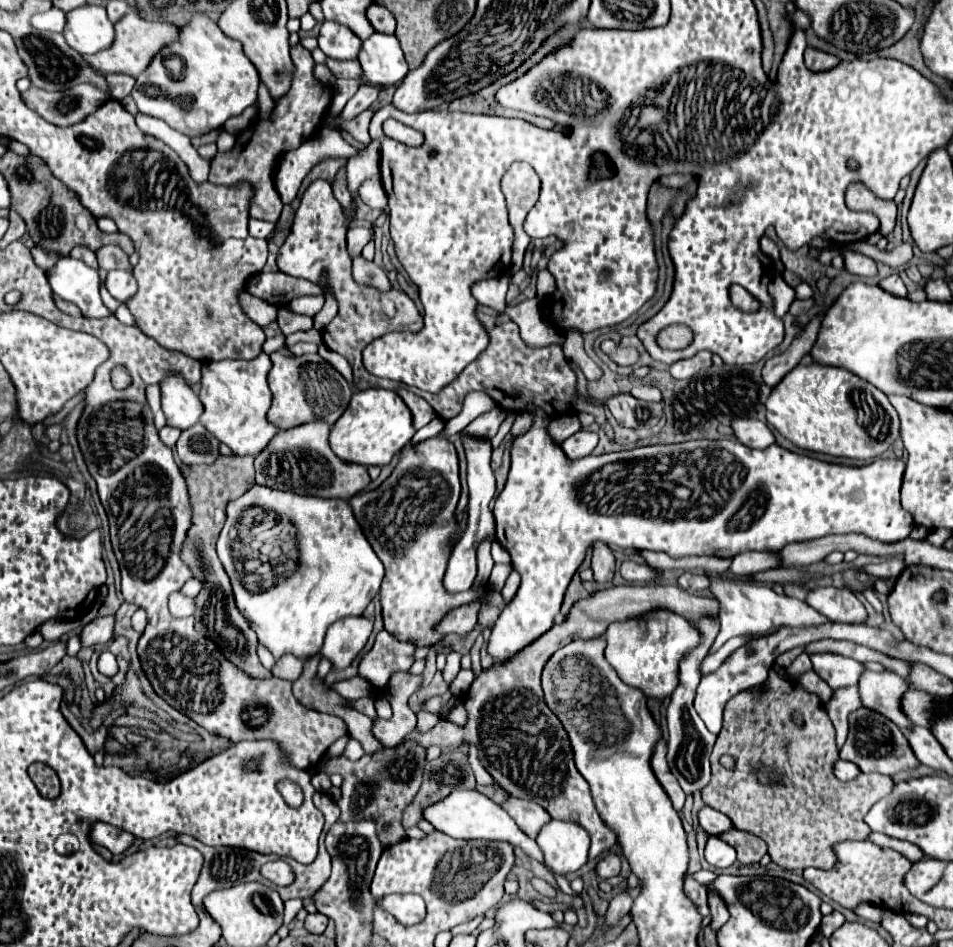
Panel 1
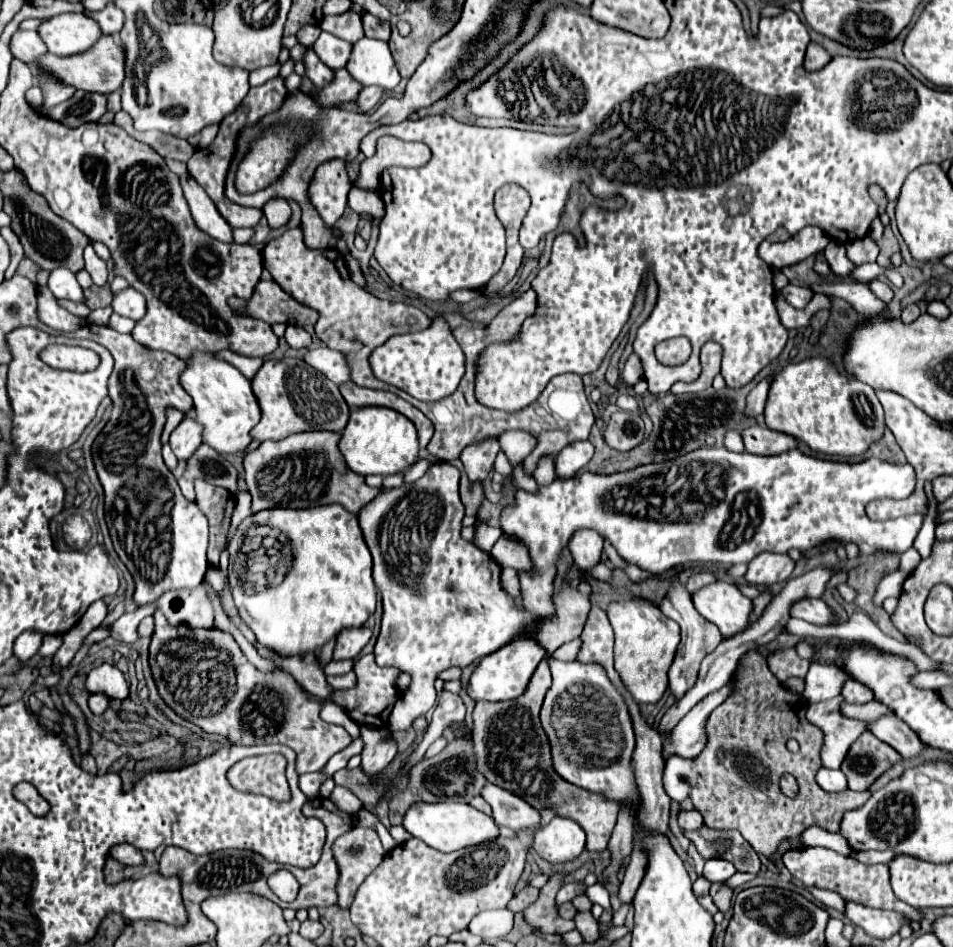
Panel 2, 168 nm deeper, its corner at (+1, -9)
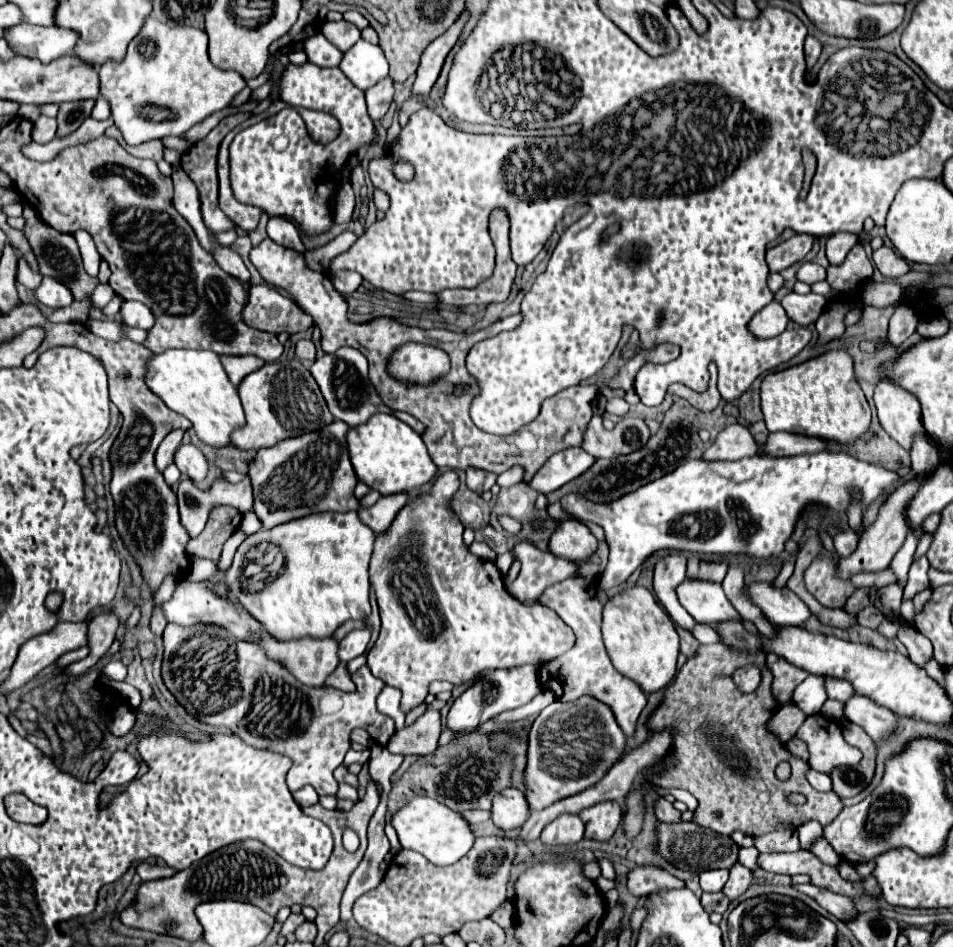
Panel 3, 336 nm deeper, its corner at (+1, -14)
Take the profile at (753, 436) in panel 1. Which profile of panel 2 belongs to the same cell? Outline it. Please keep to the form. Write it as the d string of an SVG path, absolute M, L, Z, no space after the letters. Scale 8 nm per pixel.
M759 425L747 427L741 435L743 435L745 451L753 455L779 455L797 447L797 441L793 437L779 435L777 431Z

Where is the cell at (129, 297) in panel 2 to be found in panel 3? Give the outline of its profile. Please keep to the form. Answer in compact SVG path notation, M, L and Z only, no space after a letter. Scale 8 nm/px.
M123 302L121 306L121 318L127 326L135 326L135 328L143 328L143 330L151 330L155 324L155 316L153 312L141 304L141 302Z

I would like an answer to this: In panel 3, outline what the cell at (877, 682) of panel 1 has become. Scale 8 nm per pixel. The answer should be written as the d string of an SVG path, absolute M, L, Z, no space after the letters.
M825 678L825 690L827 690L827 696L829 698L835 698L835 700L849 700L853 696L853 686L847 682L847 680L841 680L841 678Z

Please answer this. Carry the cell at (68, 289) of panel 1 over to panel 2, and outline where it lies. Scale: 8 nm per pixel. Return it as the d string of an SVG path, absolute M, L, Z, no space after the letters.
M57 267L51 271L49 275L49 289L57 299L69 299L75 303L85 303L85 295L81 285L75 279L75 273L65 269L65 267Z

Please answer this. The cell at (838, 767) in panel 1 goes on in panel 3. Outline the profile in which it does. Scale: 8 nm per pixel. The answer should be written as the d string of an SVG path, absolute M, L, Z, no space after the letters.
M809 770L807 772L807 780L809 780L809 784L815 788L815 790L819 790L819 792L829 792L831 790L831 778L827 776L827 774L823 774L823 772L817 772L817 770Z

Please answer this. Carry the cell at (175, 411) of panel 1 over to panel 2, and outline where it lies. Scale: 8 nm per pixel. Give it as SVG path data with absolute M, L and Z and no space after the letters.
M185 415L185 419L173 429L173 435L169 439L169 445L177 459L187 461L193 455L193 451L201 445L201 433L203 427L191 415Z

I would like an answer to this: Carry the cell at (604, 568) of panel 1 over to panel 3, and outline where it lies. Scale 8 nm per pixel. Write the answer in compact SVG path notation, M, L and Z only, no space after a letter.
M561 520L549 538L549 552L571 562L585 562L595 550L597 538L579 520Z

